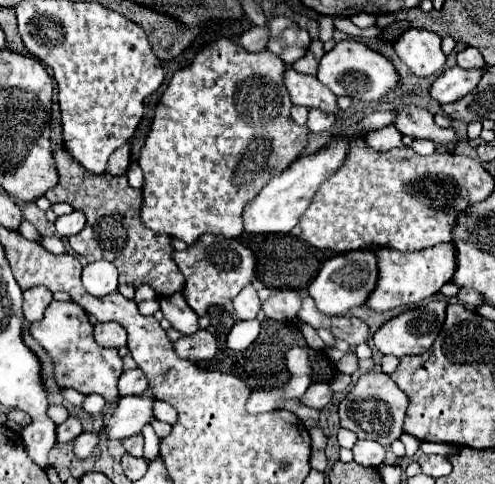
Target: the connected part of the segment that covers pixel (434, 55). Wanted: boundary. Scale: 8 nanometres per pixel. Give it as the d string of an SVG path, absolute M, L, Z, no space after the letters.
M407 29L393 43L401 61L419 77L431 77L445 65L445 53L441 51L441 39L427 29Z

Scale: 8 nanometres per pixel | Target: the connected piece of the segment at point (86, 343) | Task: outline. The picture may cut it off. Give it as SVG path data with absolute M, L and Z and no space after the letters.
M51 301L41 321L29 325L31 337L49 353L53 361L55 383L61 389L77 389L79 393L99 393L107 403L117 399L117 379L123 371L123 361L117 349L101 349L93 339L93 327L87 313L73 301Z

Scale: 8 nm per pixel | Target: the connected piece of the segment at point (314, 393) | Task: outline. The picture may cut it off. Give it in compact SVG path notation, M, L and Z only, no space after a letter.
M311 383L311 387L305 391L305 395L299 401L301 401L301 405L305 405L309 409L321 411L323 407L327 407L331 403L331 397L333 397L333 391L327 383Z

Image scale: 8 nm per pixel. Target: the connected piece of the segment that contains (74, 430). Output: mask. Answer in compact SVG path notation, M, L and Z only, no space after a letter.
M69 417L65 423L59 425L59 429L57 429L57 441L59 443L69 443L75 437L79 437L81 433L83 433L81 421L77 417Z

